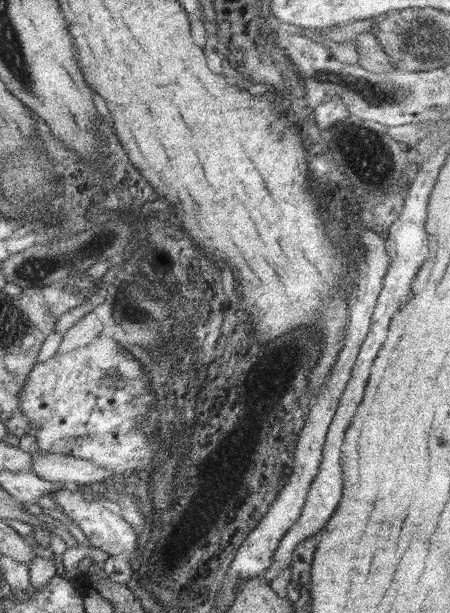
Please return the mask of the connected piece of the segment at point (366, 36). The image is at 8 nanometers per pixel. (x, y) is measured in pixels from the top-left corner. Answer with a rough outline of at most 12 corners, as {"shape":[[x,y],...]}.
{"shape":[[358,34],[358,65],[368,72],[395,66],[378,37]]}

